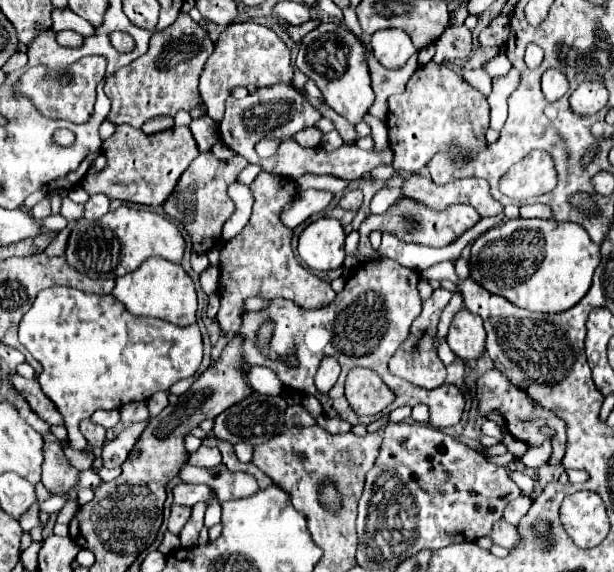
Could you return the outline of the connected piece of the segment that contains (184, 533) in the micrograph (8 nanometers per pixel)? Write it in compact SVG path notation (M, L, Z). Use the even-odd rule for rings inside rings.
M195 504L193 506L193 514L189 518L189 522L183 526L183 530L179 532L181 538L181 548L193 548L197 544L197 536L203 528L203 512L205 512L205 504Z

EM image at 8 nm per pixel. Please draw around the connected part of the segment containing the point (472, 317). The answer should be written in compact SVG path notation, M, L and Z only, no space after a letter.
M463 308L461 312L455 314L455 318L449 326L447 342L449 342L451 350L455 352L455 356L459 356L463 360L479 358L485 350L483 320L477 314L471 314Z

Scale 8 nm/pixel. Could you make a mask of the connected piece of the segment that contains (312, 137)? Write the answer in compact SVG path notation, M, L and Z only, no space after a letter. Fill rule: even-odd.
M305 128L305 130L298 132L294 139L307 148L317 148L319 146L319 140L321 140L321 132L317 128Z

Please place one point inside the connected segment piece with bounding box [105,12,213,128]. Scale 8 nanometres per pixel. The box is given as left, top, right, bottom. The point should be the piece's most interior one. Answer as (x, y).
(165, 79)

